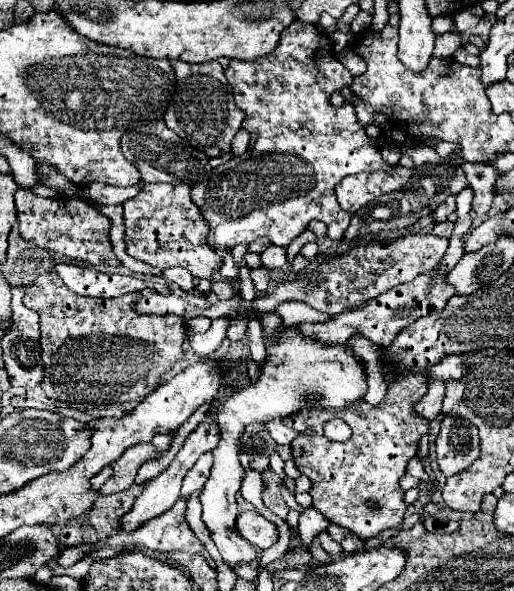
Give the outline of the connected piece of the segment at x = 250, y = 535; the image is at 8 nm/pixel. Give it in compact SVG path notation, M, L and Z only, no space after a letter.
M245 511L245 513L241 513L237 517L235 529L253 547L263 549L263 551L269 549L277 541L277 537L279 537L277 527L271 521L267 521L263 515L259 515L257 511Z

